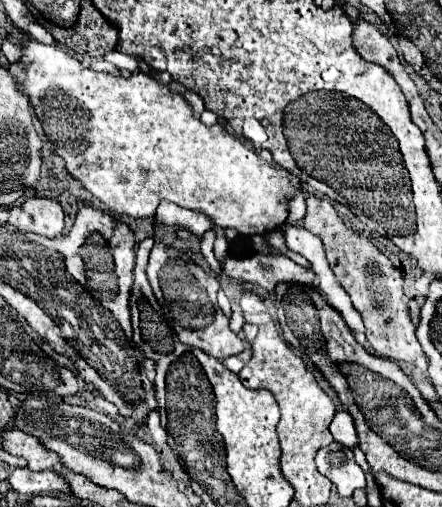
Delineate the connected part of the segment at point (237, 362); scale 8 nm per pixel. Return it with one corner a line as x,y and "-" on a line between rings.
242,350
240,354
234,354
234,356
228,356
228,358
224,358
222,360
222,364
228,368
228,370
232,370
232,372
240,372
240,368
250,360
250,356
252,356
252,352
250,350

